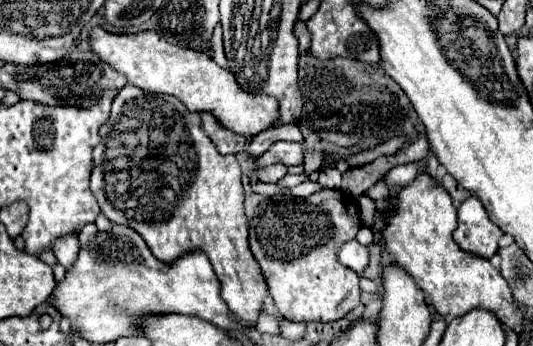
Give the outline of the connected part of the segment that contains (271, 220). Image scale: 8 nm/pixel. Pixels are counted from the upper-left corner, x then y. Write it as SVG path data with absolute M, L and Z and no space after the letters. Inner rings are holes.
M320 189L312 193L308 199L298 199L288 203L276 203L270 197L256 207L254 217L250 221L250 249L262 267L268 289L272 291L274 303L284 319L304 321L304 323L308 321L332 323L348 315L360 303L358 275L336 263L336 251L340 251L338 247L354 239L358 229L360 229L360 217L358 217L356 199L338 189Z

